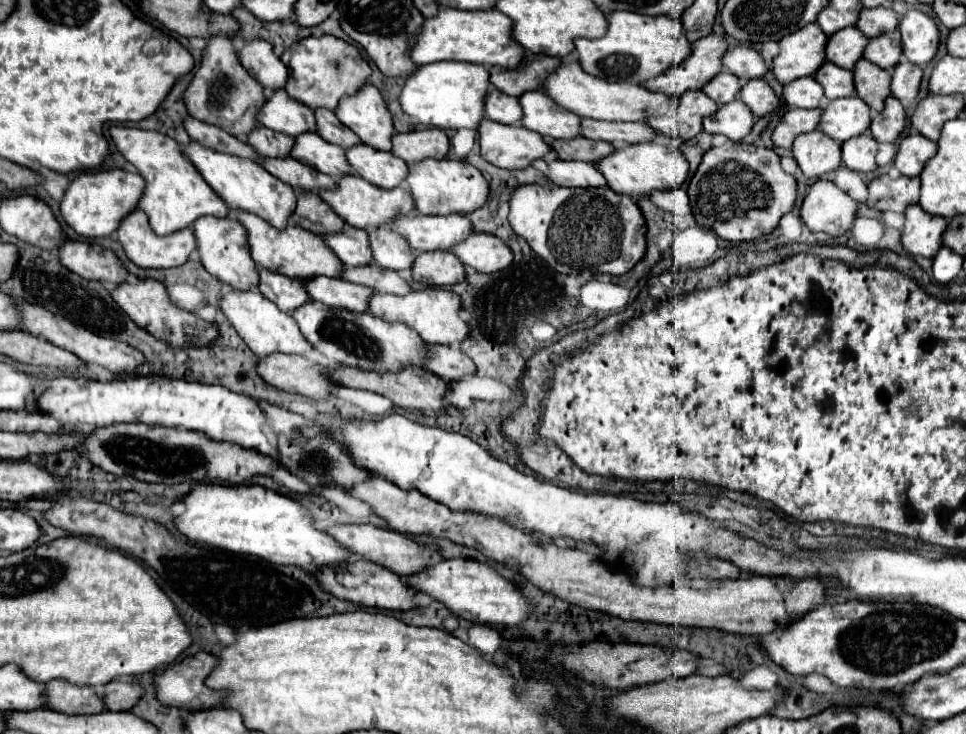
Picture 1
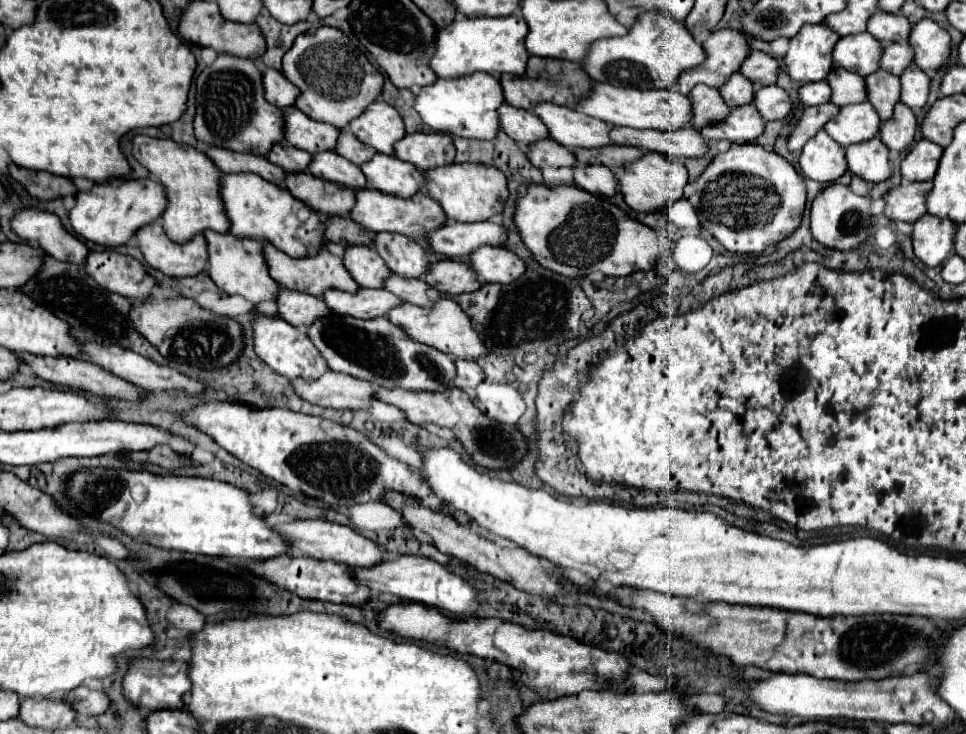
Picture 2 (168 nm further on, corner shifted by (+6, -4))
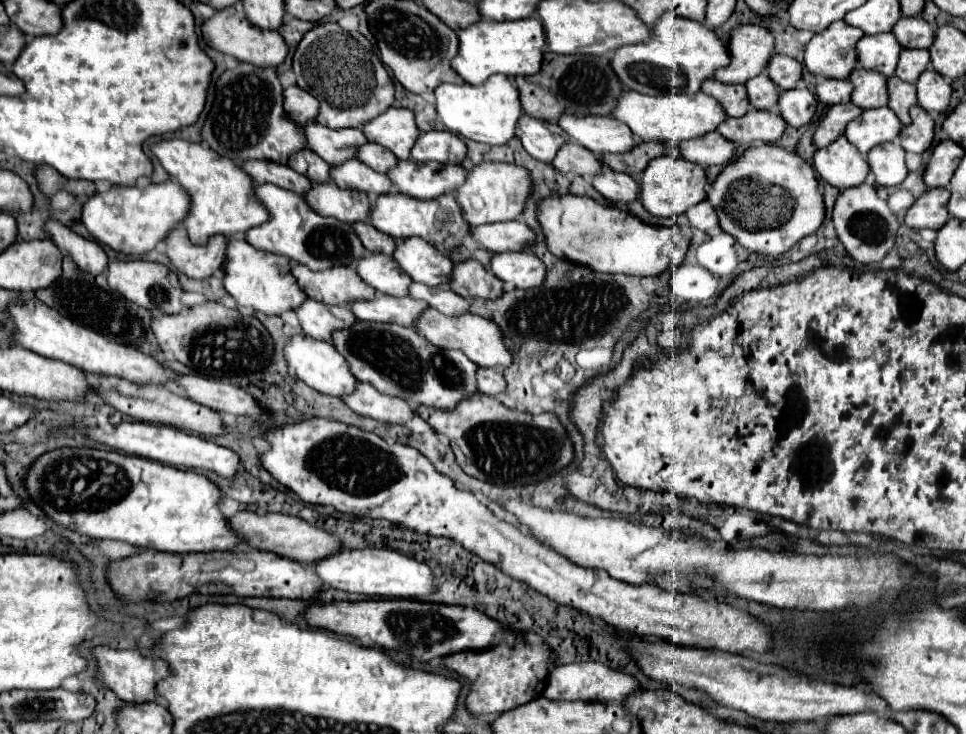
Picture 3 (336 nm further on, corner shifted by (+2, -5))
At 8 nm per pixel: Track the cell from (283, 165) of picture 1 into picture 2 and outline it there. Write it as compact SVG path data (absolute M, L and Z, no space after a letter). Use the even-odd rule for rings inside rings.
M289 173L285 179L285 187L293 197L327 217L347 215L351 205L355 203L353 189L323 181L311 173Z

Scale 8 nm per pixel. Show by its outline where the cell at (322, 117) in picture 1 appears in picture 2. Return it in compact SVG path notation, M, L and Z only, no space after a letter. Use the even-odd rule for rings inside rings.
M343 131L343 133L341 133L335 151L337 151L339 155L343 155L345 159L349 159L351 163L355 163L355 165L363 165L365 161L369 161L369 159L377 153L375 149L363 145L363 143L361 143L355 135L351 135L349 131Z

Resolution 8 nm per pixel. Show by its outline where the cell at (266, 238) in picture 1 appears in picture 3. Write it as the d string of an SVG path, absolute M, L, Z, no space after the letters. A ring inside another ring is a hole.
M293 264L291 274L307 296L323 304L347 304L349 300L375 296L375 290L371 290L351 266L333 266L315 272L303 264Z

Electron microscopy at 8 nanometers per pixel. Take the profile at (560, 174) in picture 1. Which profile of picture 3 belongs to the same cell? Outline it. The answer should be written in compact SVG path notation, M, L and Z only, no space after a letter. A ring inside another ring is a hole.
M603 170L593 176L593 188L611 202L633 202L637 198L637 182L623 172Z

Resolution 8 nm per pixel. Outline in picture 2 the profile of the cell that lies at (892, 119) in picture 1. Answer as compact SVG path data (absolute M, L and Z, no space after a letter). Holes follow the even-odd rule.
M897 103L891 121L883 121L879 137L891 151L905 151L913 143L915 133L917 133L917 117L907 105Z

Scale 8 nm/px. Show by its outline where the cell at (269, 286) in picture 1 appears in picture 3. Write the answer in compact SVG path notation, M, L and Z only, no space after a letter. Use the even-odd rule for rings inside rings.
M307 298L301 306L297 306L295 314L301 322L303 332L317 340L329 340L333 330L353 326L353 322L355 322L355 316L351 314L349 306L345 306L345 304L327 306L313 298Z

